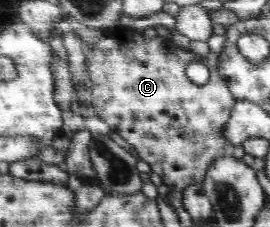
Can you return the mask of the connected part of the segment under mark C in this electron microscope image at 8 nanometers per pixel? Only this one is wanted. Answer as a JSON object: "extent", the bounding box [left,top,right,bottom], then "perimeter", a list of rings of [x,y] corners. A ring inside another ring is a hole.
{"extent":[87,27,236,191],"perimeter":[[[126,27],[104,34],[92,48],[87,74],[92,84],[90,100],[94,115],[112,129],[120,142],[135,149],[139,160],[148,163],[171,191],[183,191],[190,184],[201,183],[209,164],[226,154],[229,142],[224,139],[222,130],[236,102],[220,73],[216,72],[215,63],[175,46],[170,40],[158,36],[145,38],[141,32]],[[194,61],[202,62],[209,69],[210,79],[204,86],[192,83],[186,75],[186,66]]]}

